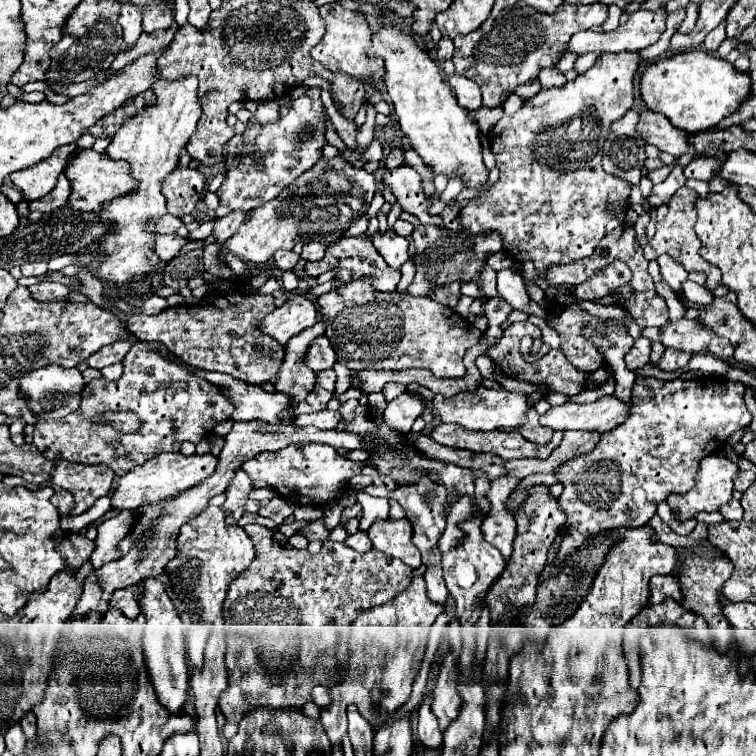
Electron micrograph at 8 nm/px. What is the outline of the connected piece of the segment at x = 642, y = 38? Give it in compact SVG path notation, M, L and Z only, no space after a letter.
M638 10L630 16L624 26L618 26L614 32L580 32L574 34L568 42L568 50L572 54L586 54L586 52L638 52L654 42L658 42L660 34L666 30L666 10L648 12Z

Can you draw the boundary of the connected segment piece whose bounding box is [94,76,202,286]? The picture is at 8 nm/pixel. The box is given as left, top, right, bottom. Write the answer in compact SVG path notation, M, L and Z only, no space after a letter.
M188 76L178 82L156 80L152 90L156 94L156 104L144 108L140 114L130 118L112 138L106 154L114 160L124 160L130 166L132 178L138 182L136 190L114 198L112 202L104 202L98 218L102 226L108 226L108 234L98 242L100 260L94 268L94 274L104 284L128 286L132 278L152 278L164 268L164 262L152 254L152 242L156 242L156 232L148 232L146 228L152 224L150 218L164 216L166 198L162 194L162 182L172 170L178 166L178 158L182 148L188 144L192 134L196 132L196 122L200 118L200 102L196 96L198 80Z

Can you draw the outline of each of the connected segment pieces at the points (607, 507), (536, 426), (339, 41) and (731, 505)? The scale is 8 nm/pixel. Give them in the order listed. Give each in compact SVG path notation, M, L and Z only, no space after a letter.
M642 376L636 380L634 384L634 416L628 416L620 426L616 426L610 434L604 434L596 446L596 452L588 452L588 454L582 454L578 458L572 458L568 462L564 462L556 474L558 474L558 480L564 484L564 492L560 494L560 506L562 510L566 512L568 516L568 524L570 526L576 526L578 532L582 534L598 534L602 530L612 530L612 528L636 528L636 526L644 526L654 514L656 514L656 506L660 502L664 502L670 494L684 494L688 492L692 486L694 486L694 478L696 478L696 470L698 470L698 464L704 456L710 456L718 450L722 450L722 446L726 444L726 438L748 426L752 422L752 414L748 412L746 404L744 404L744 392L746 392L746 386L742 382L728 382L728 380L714 380L714 378L694 378L694 380L658 380L658 378L644 378L642 382Z
M534 408L528 410L526 418L528 418L526 424L520 426L520 428L516 428L516 430L522 432L522 436L524 436L526 440L530 440L530 442L536 442L536 444L546 444L546 442L550 442L550 438L552 438L552 428L542 426L542 424L538 422L540 416L538 416L538 412L536 412Z
M328 2L320 6L320 16L326 20L326 34L310 52L314 60L318 60L322 66L326 66L332 72L342 72L358 80L368 80L374 72L378 72L384 66L380 58L366 56L366 48L370 44L370 26L360 14L344 10L336 2Z
M730 500L722 510L722 516L726 518L726 520L740 520L742 518L742 514L744 514L744 510L742 510L742 504L738 502L738 500Z

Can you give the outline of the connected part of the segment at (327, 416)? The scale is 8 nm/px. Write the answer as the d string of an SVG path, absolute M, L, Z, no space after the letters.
M320 410L320 412L312 412L312 414L302 414L296 418L296 426L316 426L322 430L334 428L338 426L338 422L342 422L342 414L338 410Z

